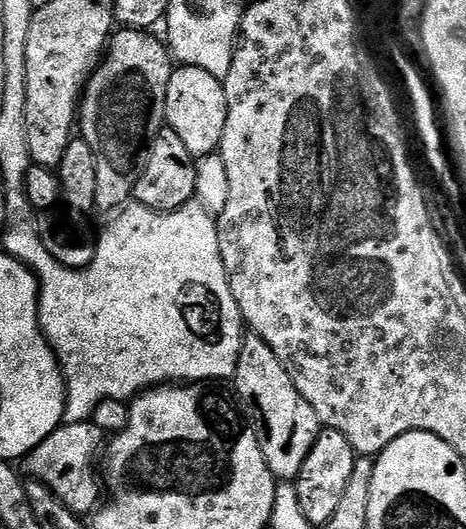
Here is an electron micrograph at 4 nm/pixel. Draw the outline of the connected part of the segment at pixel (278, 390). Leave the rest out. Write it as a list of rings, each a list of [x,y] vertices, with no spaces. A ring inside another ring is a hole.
[[[249,332],[240,344],[234,384],[239,408],[258,439],[258,447],[262,447],[262,455],[270,471],[281,482],[291,482],[302,471],[302,463],[306,461],[306,455],[310,455],[310,447],[314,447],[316,435],[322,428],[314,407],[302,399],[298,387],[294,387],[294,379],[290,379],[290,375],[286,375],[286,367],[278,363],[278,355],[274,355],[274,351],[270,351],[270,347],[266,347],[264,340],[254,332]]]

